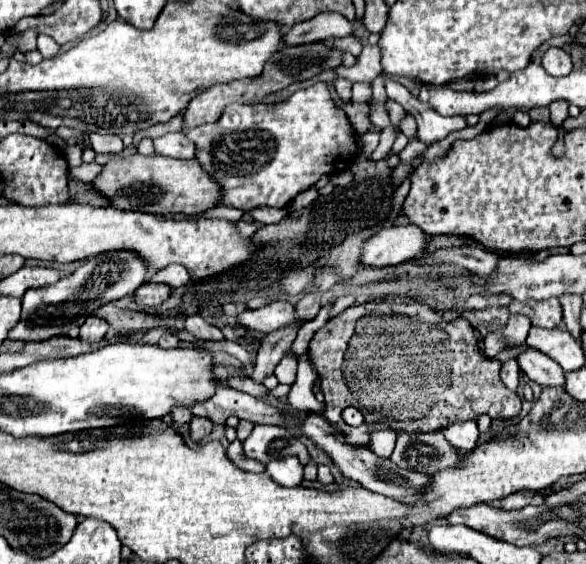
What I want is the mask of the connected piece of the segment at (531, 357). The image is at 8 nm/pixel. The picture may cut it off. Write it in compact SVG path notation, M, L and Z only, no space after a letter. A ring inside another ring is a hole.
M522 346L518 354L520 370L540 386L564 386L564 370L536 348Z

